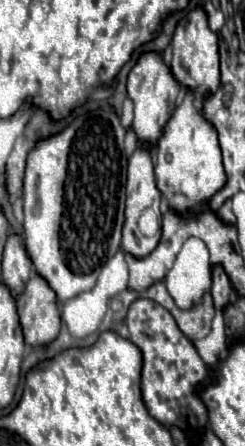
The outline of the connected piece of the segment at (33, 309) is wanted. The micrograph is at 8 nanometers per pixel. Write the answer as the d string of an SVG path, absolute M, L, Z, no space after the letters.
M34 274L16 302L26 344L48 344L58 336L60 330L58 298L42 276Z

